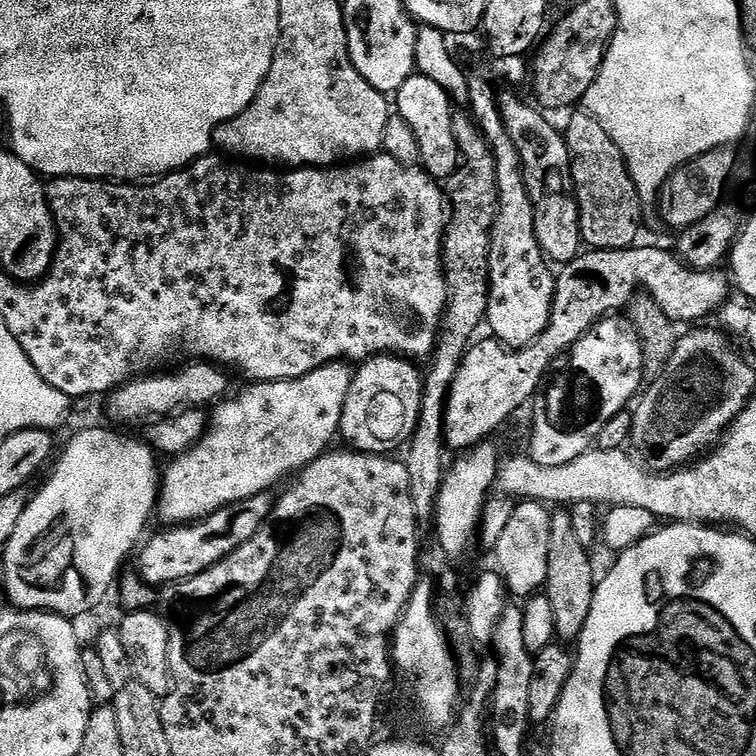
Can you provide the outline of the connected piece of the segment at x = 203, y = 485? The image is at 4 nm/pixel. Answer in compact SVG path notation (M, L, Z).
M337 362L334 364L323 364L318 370L314 370L310 374L306 374L302 378L294 378L293 380L266 380L263 382L252 382L244 388L240 393L229 395L227 398L221 399L219 403L211 409L210 423L208 431L198 441L193 448L186 450L181 456L169 459L166 467L162 472L160 481L160 495L158 497L158 516L161 516L168 526L178 524L191 524L197 520L214 514L214 510L218 510L227 504L234 502L242 502L246 498L254 498L258 494L275 489L275 484L279 482L283 476L291 477L293 474L299 473L300 469L307 466L310 462L317 460L323 452L329 451L328 444L333 439L337 439L340 431L340 423L342 422L342 406L346 406L346 394L350 394L350 382L354 375L353 369L347 363Z

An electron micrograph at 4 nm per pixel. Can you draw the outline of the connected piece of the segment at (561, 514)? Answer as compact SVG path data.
M553 511L550 526L550 566L546 570L543 591L550 598L550 606L554 609L557 637L564 642L579 641L586 626L586 618L590 618L590 606L594 606L598 571L596 572L588 555L589 549L584 548L582 542L578 542L571 521L571 511Z

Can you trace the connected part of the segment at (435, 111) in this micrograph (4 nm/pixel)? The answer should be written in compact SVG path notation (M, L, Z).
M414 74L402 82L402 86L394 93L395 111L402 117L410 130L414 130L414 138L418 138L420 164L425 172L441 182L447 182L460 165L460 147L454 136L452 113L454 101L438 82L430 78Z

